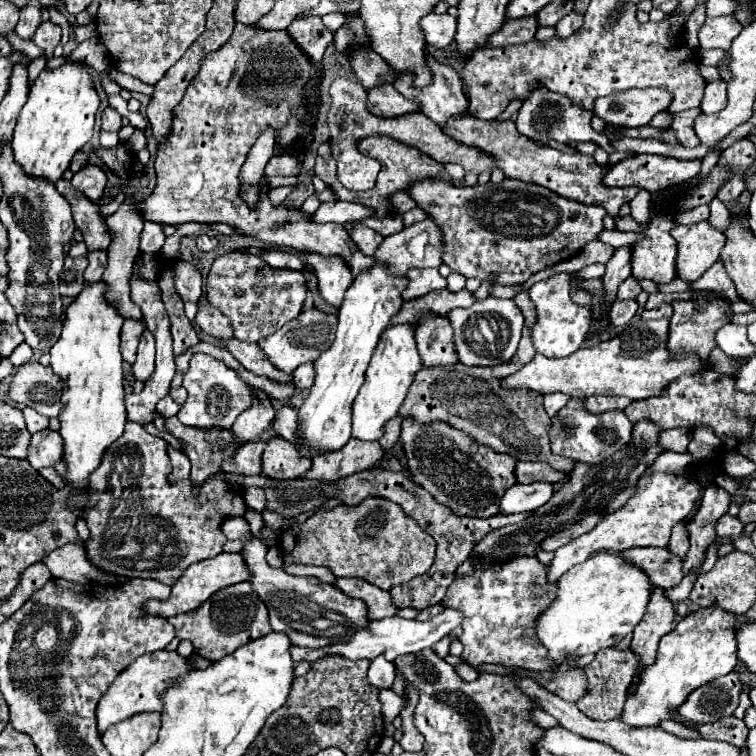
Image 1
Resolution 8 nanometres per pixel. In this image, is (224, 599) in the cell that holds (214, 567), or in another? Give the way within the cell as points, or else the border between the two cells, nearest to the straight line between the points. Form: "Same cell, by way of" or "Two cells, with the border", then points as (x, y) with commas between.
Two cells, with the border (168, 619), (196, 610), (200, 605), (203, 605), (205, 600), (212, 597), (215, 592), (227, 586), (250, 581)

